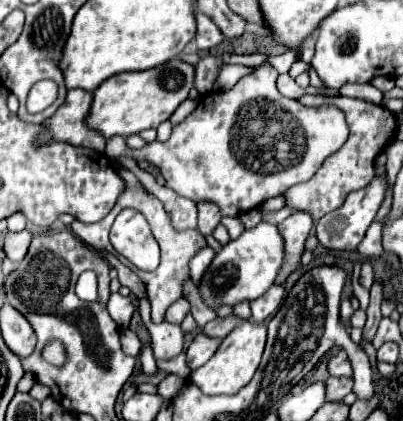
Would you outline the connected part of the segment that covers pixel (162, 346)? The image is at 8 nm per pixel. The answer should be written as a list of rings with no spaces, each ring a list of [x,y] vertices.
[[[140,301],[140,315],[150,331],[152,349],[156,359],[172,359],[182,351],[182,329],[174,323],[152,323],[148,301]]]

